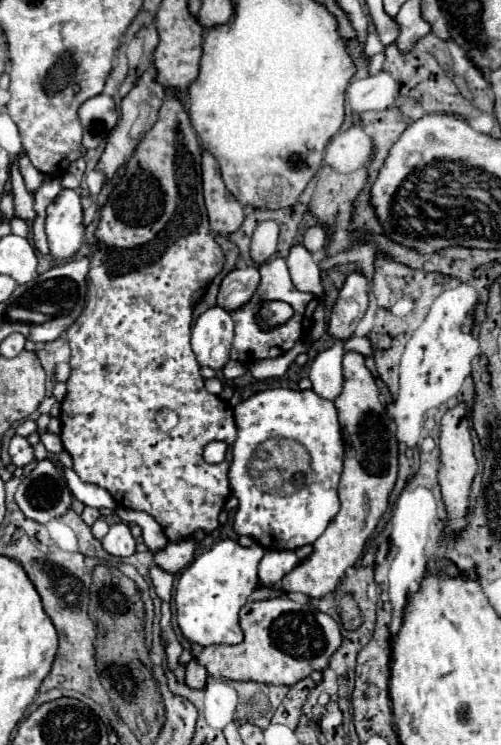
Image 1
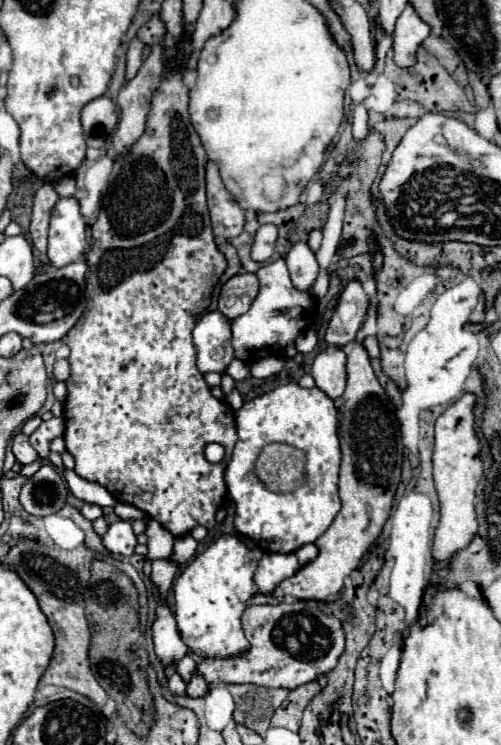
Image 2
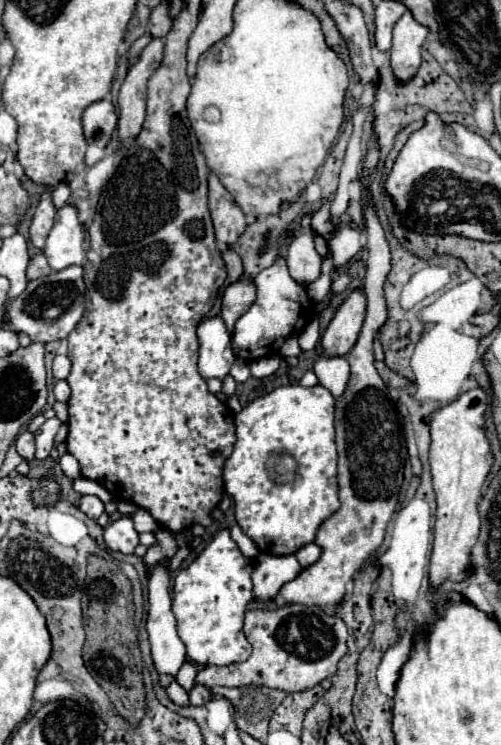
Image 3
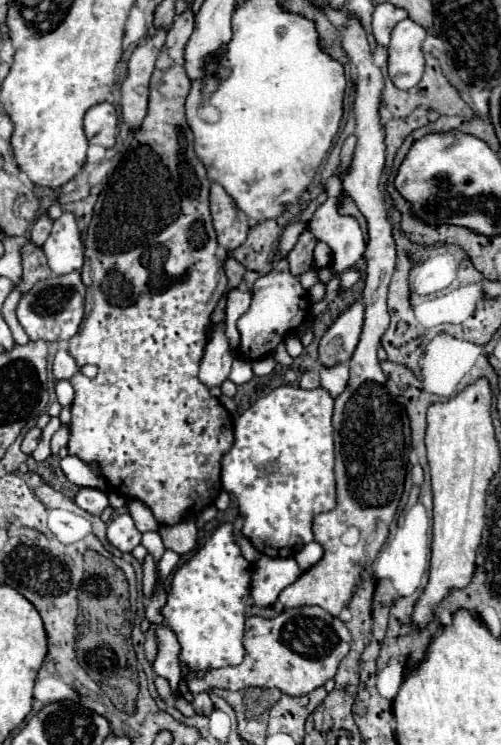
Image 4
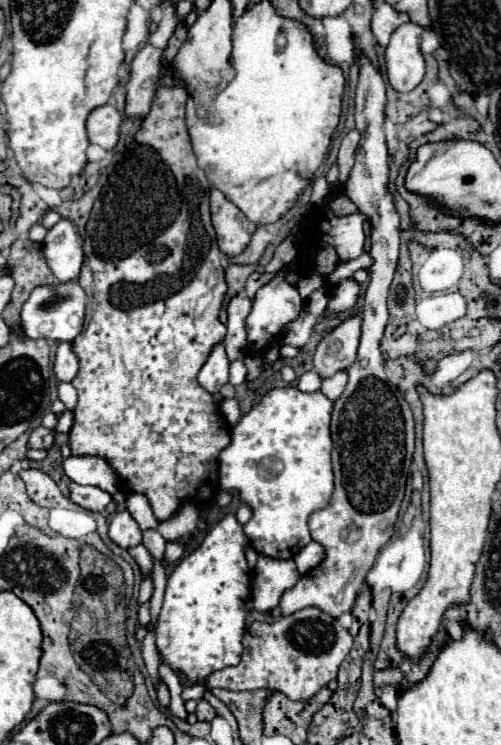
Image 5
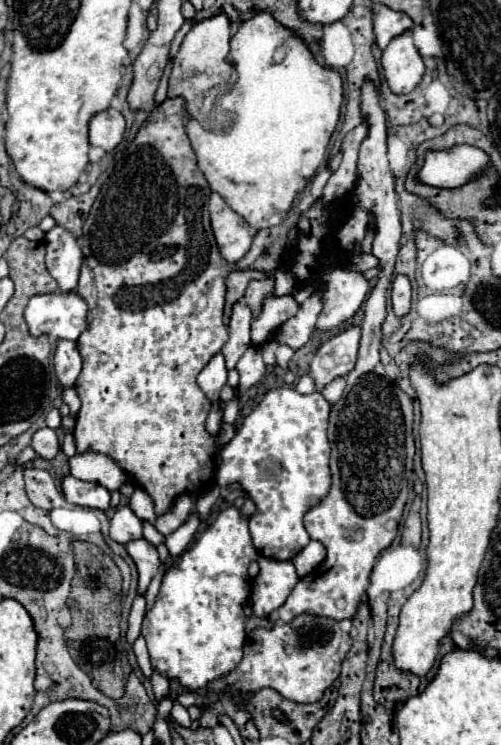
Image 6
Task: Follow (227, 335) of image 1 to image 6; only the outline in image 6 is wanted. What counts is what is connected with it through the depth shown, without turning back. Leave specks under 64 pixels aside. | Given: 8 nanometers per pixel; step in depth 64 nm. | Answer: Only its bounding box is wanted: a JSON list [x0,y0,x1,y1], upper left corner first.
[198,352,228,402]

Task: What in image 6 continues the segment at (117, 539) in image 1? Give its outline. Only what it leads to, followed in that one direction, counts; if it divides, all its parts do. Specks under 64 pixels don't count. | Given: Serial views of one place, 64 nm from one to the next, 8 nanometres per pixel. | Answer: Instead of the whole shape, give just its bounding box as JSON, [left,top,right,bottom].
[110,506,142,544]

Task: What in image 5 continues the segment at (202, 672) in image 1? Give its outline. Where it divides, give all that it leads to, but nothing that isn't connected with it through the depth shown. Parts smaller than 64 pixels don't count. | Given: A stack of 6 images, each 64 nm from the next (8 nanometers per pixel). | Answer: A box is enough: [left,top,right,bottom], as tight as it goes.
[196,698,216,722]

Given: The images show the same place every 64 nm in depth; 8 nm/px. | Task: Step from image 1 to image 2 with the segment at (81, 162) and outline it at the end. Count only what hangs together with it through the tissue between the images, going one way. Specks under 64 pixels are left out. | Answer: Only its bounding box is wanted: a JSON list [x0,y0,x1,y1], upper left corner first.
[56,174,76,196]

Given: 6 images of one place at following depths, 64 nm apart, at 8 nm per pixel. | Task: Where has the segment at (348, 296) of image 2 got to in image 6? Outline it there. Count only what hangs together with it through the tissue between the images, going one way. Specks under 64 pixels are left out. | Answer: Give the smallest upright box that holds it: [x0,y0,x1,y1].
[310,326,360,390]

